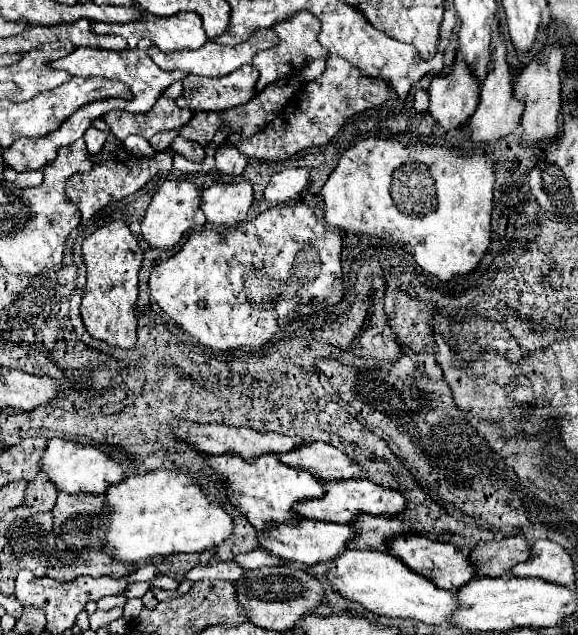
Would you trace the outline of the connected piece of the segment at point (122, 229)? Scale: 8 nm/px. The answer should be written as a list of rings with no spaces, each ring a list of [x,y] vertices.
[[[111,221],[93,233],[93,265],[87,265],[87,283],[83,291],[83,299],[79,305],[81,321],[87,333],[93,339],[103,339],[109,347],[135,347],[137,345],[137,319],[135,319],[135,301],[137,301],[137,273],[141,269],[143,249],[139,245],[137,235],[129,231],[129,225],[123,221]]]

